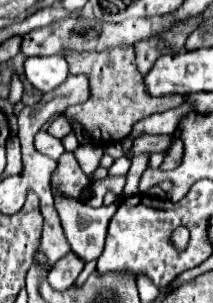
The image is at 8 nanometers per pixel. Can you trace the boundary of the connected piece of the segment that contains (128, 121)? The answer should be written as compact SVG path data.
M112 48L112 52L64 52L64 58L68 60L70 74L86 74L90 78L92 96L84 104L66 108L66 118L68 122L80 124L88 132L92 144L106 146L110 142L122 142L132 130L132 124L144 116L166 112L184 104L184 96L180 94L154 98L144 92L142 76L136 70L134 48Z

